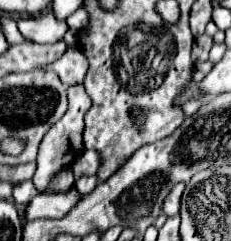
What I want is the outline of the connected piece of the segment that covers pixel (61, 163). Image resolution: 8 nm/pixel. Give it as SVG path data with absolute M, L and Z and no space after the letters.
M71 85L67 89L67 97L69 97L69 107L67 107L67 113L45 133L41 145L39 145L39 155L37 155L37 171L33 175L33 185L37 187L37 191L45 191L51 183L51 179L59 173L59 169L65 169L69 167L69 157L71 161L73 159L79 159L85 151L83 147L83 115L89 111L91 107L91 99L89 95L85 93L85 87L83 85Z

